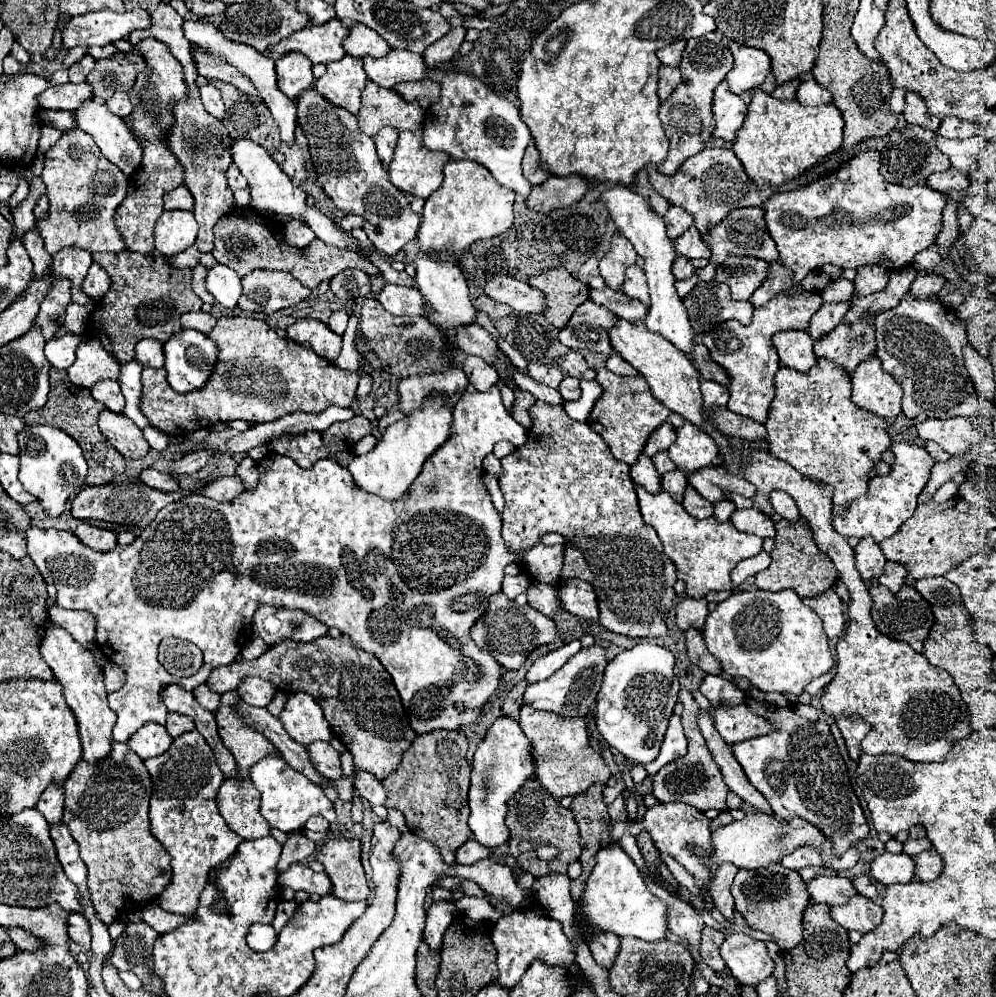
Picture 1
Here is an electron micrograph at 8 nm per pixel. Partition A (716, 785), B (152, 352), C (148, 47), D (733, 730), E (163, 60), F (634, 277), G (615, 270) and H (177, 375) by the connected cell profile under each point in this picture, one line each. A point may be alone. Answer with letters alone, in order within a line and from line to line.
A
B
C E
D
F
G
H

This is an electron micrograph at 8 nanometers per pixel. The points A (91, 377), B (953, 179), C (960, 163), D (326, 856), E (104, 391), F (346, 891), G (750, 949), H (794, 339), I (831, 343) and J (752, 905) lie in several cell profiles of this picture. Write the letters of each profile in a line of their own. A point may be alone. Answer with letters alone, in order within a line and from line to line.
A
B
C
D F
E
G
H
I
J

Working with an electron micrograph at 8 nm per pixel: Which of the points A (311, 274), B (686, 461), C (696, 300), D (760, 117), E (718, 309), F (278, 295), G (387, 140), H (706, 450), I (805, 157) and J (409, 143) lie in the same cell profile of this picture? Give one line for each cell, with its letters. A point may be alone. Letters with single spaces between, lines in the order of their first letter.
A
B H
C E
D I
F
G
J

